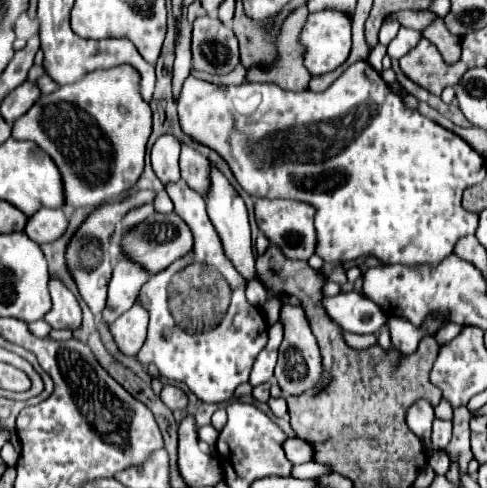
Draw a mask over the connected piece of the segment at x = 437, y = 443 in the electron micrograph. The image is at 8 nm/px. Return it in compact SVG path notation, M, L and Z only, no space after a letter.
M435 418L434 428L432 428L432 448L444 450L450 442L450 436L452 436L452 422Z

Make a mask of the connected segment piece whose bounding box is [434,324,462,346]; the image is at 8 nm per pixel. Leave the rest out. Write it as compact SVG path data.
M446 324L446 326L442 326L440 332L434 334L434 338L442 346L442 344L450 342L454 336L458 336L458 330L462 330L462 326L458 326L458 324Z

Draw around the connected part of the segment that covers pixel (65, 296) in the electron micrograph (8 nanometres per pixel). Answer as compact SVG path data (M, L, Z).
M50 276L48 286L50 286L50 296L52 296L52 310L44 316L44 320L52 328L76 330L80 326L80 322L82 322L82 310L80 310L78 298L56 276Z

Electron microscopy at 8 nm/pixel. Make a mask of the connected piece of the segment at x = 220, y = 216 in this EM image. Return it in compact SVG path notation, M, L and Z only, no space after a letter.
M210 164L210 186L208 186L208 192L206 192L206 210L208 210L210 222L214 224L216 232L220 234L220 240L222 240L222 244L226 248L226 256L230 256L230 260L234 262L234 266L238 268L238 272L242 272L242 276L246 276L246 280L256 278L246 204L238 196L236 188L228 182L228 178L220 170L216 170L212 164Z

